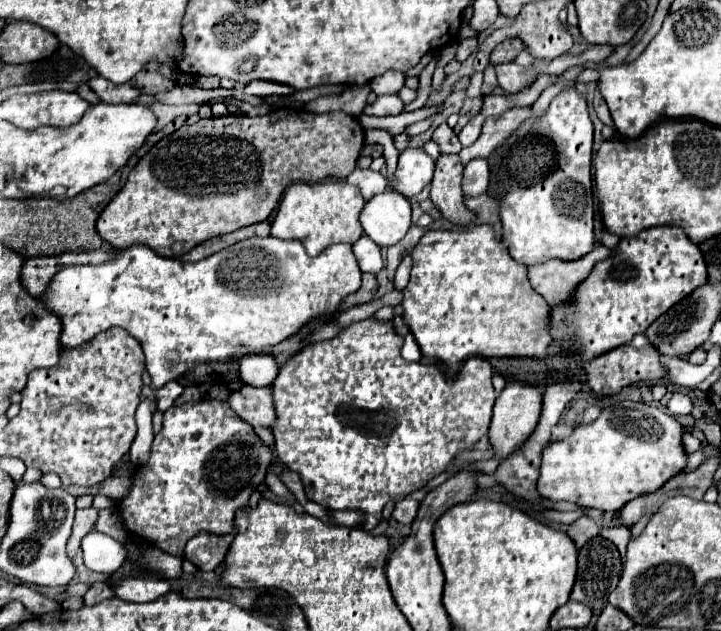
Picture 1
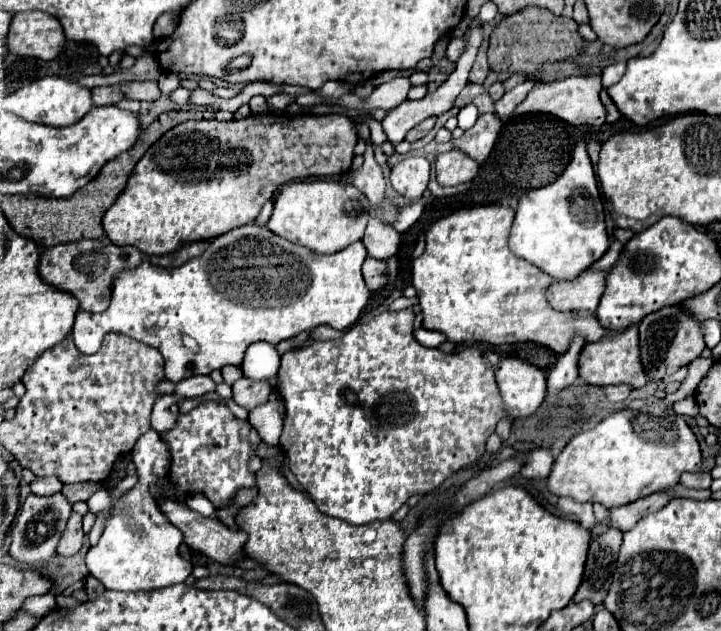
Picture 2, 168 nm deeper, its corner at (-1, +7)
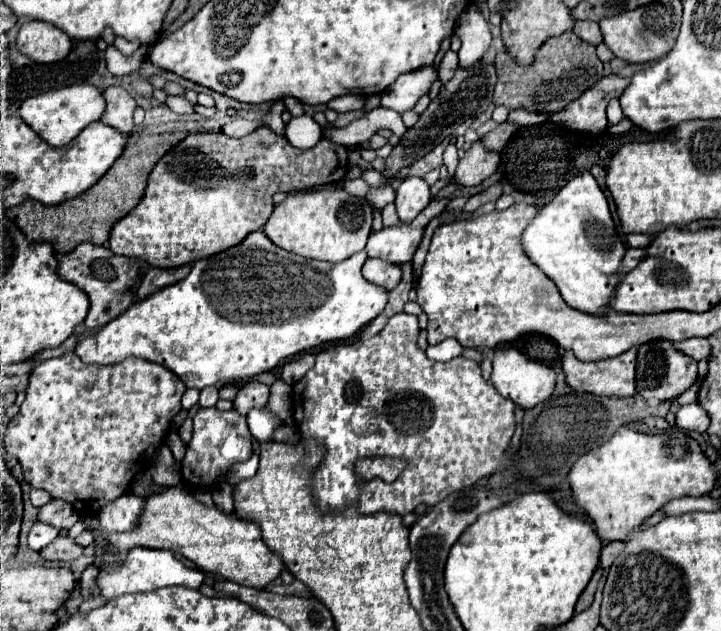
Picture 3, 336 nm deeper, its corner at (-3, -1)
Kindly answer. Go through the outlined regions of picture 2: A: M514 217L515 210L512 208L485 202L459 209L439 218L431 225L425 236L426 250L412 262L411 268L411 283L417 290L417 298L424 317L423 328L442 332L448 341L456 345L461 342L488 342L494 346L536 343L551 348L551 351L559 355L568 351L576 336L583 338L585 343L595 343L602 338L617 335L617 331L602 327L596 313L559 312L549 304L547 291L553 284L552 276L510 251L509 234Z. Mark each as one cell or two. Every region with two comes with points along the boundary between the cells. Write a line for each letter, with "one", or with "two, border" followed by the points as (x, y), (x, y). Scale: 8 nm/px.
A: one

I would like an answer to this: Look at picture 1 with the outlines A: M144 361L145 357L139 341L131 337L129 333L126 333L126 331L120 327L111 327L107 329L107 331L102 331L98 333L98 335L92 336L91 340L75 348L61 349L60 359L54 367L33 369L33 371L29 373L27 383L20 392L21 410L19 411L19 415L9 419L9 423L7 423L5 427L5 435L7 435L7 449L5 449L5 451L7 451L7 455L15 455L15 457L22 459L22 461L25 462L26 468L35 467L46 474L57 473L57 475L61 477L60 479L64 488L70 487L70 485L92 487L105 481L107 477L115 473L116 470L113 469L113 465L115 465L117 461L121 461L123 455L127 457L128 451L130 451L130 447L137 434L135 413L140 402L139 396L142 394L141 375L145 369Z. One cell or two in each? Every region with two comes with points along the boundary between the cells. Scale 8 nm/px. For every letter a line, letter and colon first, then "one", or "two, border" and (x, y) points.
A: one

